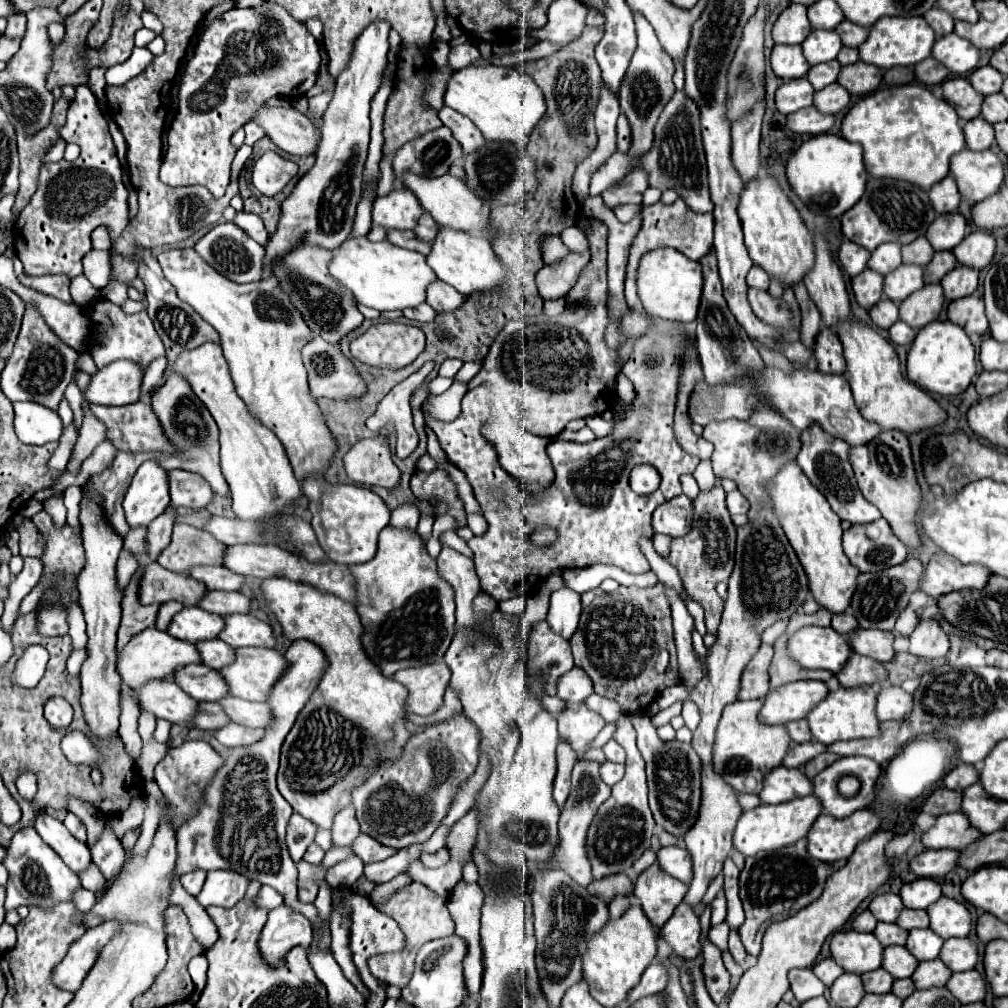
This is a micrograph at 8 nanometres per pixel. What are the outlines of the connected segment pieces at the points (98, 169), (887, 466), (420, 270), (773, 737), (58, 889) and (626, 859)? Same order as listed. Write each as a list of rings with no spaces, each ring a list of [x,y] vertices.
[[[78,86],[76,98],[68,110],[66,124],[60,128],[60,136],[66,142],[74,142],[80,146],[80,156],[74,162],[60,160],[60,162],[48,162],[40,170],[40,184],[36,194],[32,196],[32,202],[22,210],[18,218],[18,230],[20,230],[20,244],[16,250],[24,272],[30,276],[42,276],[42,274],[66,274],[68,278],[74,278],[82,274],[82,258],[86,252],[90,252],[90,232],[98,226],[108,226],[112,242],[120,236],[120,232],[128,224],[128,190],[122,184],[122,166],[116,156],[116,146],[112,142],[112,136],[108,129],[107,119],[100,112],[100,106],[96,102],[96,96],[90,88]]]
[[[880,432],[878,440],[870,442],[868,446],[852,446],[850,458],[854,464],[854,472],[856,472],[856,480],[862,490],[862,496],[880,510],[880,514],[892,526],[894,534],[908,548],[920,548],[922,540],[920,540],[914,518],[922,504],[922,490],[916,480],[908,438],[902,432]]]
[[[368,238],[346,240],[330,262],[330,274],[344,284],[358,304],[384,310],[404,310],[414,308],[426,300],[426,288],[436,280],[434,270],[428,266],[426,256],[398,248],[388,240],[370,242]]]
[[[738,700],[726,706],[716,732],[714,768],[736,792],[760,794],[764,776],[782,764],[792,742],[784,726],[766,726],[758,720],[760,708],[762,700]]]
[[[24,828],[16,832],[12,838],[12,844],[8,848],[8,856],[4,860],[4,866],[10,872],[8,878],[8,894],[6,894],[6,908],[18,908],[18,906],[38,906],[38,908],[54,908],[60,902],[70,902],[74,898],[74,892],[82,888],[80,878],[76,872],[70,872],[62,858],[38,836],[34,828]]]
[[[620,716],[616,722],[614,740],[626,750],[626,774],[624,778],[612,786],[612,796],[598,808],[588,834],[586,834],[586,856],[592,866],[592,874],[596,880],[608,874],[628,872],[632,864],[642,856],[642,852],[650,846],[650,838],[654,834],[654,818],[648,808],[648,786],[646,786],[646,764],[642,760],[640,750],[636,748],[634,728],[628,716]]]

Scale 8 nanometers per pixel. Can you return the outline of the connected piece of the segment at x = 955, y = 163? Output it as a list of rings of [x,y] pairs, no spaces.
[[[964,148],[950,158],[950,174],[964,200],[980,202],[998,192],[1004,180],[1004,166],[992,150],[972,152]]]

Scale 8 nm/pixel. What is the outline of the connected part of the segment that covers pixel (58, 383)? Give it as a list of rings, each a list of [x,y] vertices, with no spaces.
[[[30,304],[26,306],[14,352],[2,372],[2,390],[12,402],[32,400],[58,410],[60,400],[64,398],[64,390],[72,382],[72,374],[76,372],[78,356],[80,354],[74,348],[66,346],[58,336],[54,336],[40,312]]]

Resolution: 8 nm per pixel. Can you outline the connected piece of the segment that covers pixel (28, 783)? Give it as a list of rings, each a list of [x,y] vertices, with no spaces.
[[[22,772],[16,780],[16,788],[24,798],[32,798],[36,792],[36,776],[32,772]]]

